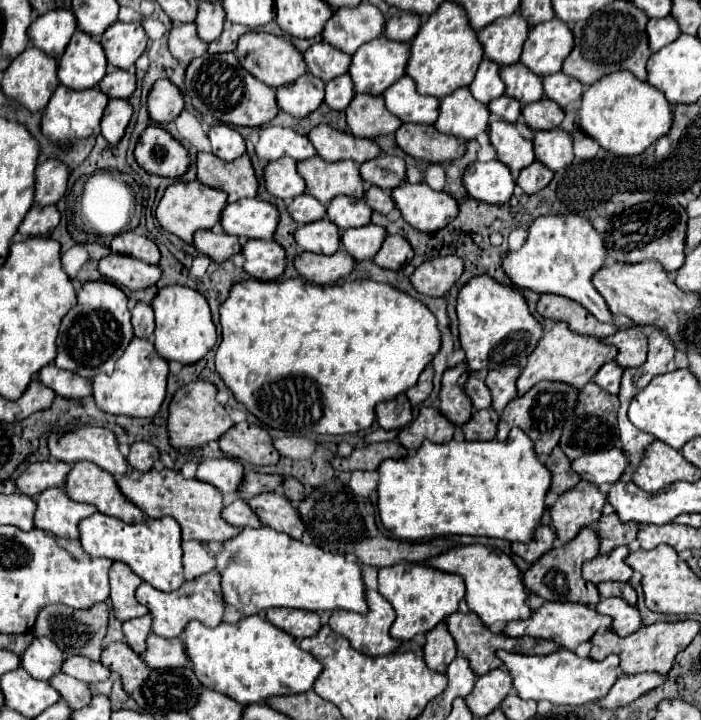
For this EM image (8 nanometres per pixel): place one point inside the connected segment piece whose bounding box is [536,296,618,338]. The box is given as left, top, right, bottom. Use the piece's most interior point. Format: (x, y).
(550, 307)

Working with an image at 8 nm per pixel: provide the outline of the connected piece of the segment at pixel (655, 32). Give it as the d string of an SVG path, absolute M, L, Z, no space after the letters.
M666 16L666 18L652 18L648 22L648 40L650 40L650 48L652 52L664 48L666 44L674 42L678 36L680 36L680 28L678 28L678 22L672 18L672 16Z

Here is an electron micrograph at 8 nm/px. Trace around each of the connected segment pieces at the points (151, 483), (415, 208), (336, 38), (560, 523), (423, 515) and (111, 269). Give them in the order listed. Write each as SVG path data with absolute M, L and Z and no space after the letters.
M154 468L148 472L132 470L126 478L118 480L120 492L136 504L148 518L162 518L162 516L172 516L182 528L182 538L184 540L198 540L198 542L210 542L210 540L230 540L238 534L234 526L222 520L220 512L224 508L222 504L222 494L212 488L210 484L204 484L200 480L186 480L180 472L176 470L160 470L156 472Z
M404 182L392 190L392 198L402 218L420 232L436 232L458 216L456 198L446 192L436 192L424 182Z
M360 2L356 8L338 8L328 20L322 38L348 54L354 54L362 44L382 36L386 18L380 8L370 2Z
M580 480L576 488L558 496L554 506L550 508L552 528L556 538L566 544L572 540L584 526L592 526L602 516L602 508L606 504L606 496L598 492L594 484Z
M512 428L504 442L424 442L414 456L384 460L378 472L380 522L402 540L468 534L526 542L544 514L544 496L552 480L520 428Z
M110 254L98 262L98 270L104 278L114 282L116 286L126 286L130 290L140 290L154 286L162 270L160 266L146 264L144 260L136 260L132 256L122 256L122 254Z

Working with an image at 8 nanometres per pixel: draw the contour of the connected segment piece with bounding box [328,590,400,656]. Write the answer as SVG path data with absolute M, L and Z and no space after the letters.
M368 590L366 592L366 602L368 602L368 612L366 614L356 614L356 612L348 612L348 610L334 610L330 614L330 620L328 620L328 626L350 640L350 646L362 654L368 654L368 656L382 656L382 654L390 654L398 648L400 642L392 640L390 636L390 626L394 622L394 608L390 606L390 602L378 592L378 590Z

